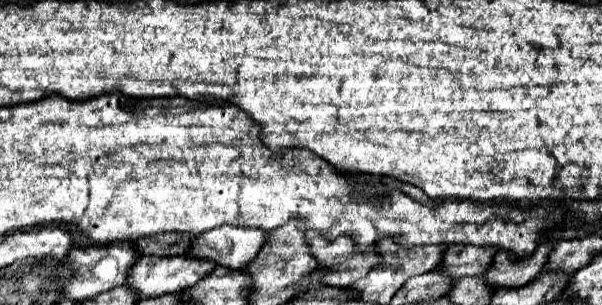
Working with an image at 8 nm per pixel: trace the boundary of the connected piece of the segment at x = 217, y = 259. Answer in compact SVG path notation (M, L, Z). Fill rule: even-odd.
M222 225L192 239L188 257L210 259L218 267L238 269L252 261L264 245L266 231Z

